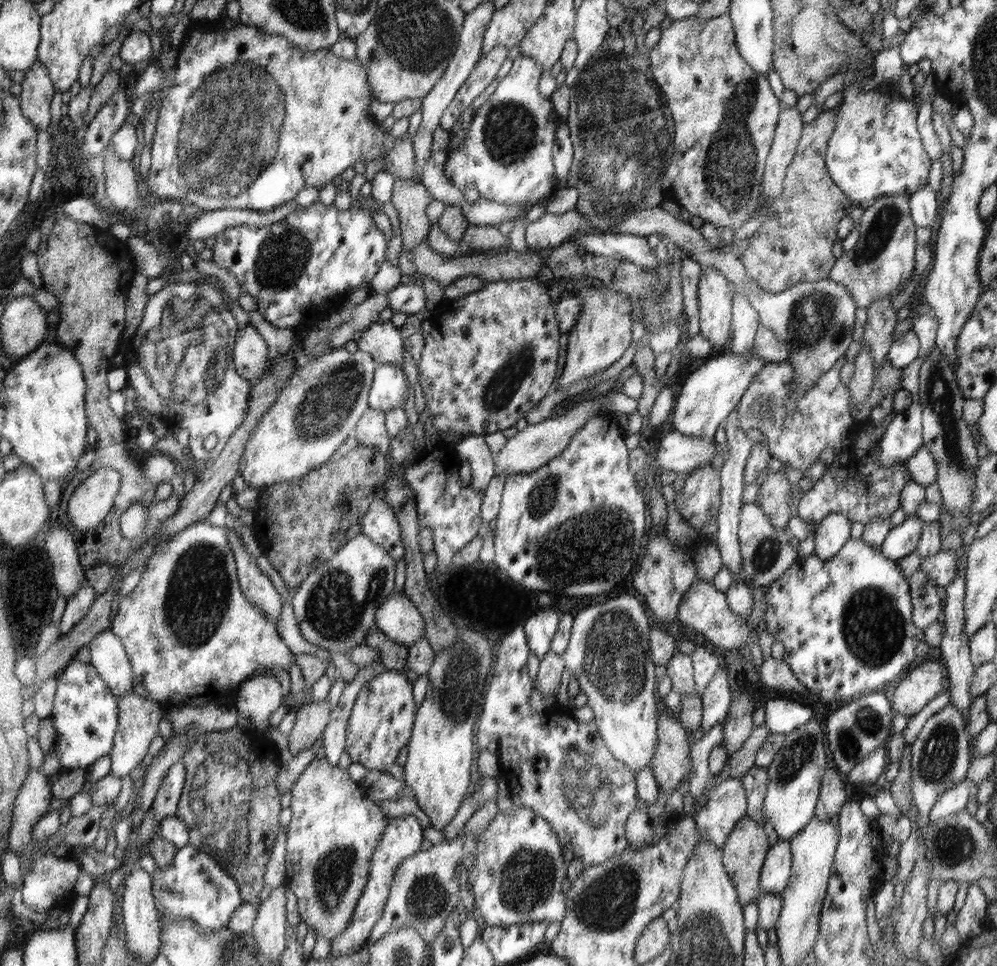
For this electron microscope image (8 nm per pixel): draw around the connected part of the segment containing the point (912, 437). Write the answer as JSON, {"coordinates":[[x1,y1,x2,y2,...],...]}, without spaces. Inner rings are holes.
{"coordinates":[[916,400,892,418,892,424,886,428,880,440,880,465,906,465,906,461,923,446,922,420,922,408]]}

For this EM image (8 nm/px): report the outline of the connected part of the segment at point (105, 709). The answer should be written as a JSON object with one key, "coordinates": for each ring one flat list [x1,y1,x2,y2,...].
{"coordinates":[[74,658,58,675,58,686,50,716,56,731,53,750,60,759,62,769,83,768,87,773,88,769,97,768,97,764,101,764,101,758,110,756,115,748,115,736,120,732,119,703,97,670,91,664,86,664,86,661]]}

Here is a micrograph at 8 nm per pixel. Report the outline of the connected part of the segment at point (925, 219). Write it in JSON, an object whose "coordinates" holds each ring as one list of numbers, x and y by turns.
{"coordinates":[[927,184,924,189,908,197,911,217,914,224,920,228,936,229,939,221,939,211,942,202,937,192,933,192]]}

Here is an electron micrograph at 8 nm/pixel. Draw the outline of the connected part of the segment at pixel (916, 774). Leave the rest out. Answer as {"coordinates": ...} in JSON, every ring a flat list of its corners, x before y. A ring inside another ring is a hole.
{"coordinates":[[950,703,934,714,924,724,916,740,909,745,911,750,911,793,913,803,920,814,920,821,928,823,929,812,937,799,956,783,965,779,970,766,969,734,965,720]]}

